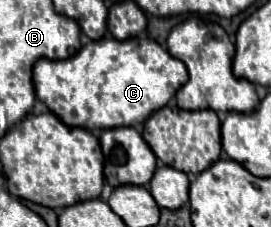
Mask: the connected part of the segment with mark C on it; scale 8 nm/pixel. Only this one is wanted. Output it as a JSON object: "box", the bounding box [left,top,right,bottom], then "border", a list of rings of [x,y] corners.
{"box":[33,34,187,130],"border":[[[147,34],[129,40],[93,40],[67,60],[41,58],[33,70],[35,92],[67,126],[103,130],[143,124],[187,82],[187,68]]]}

